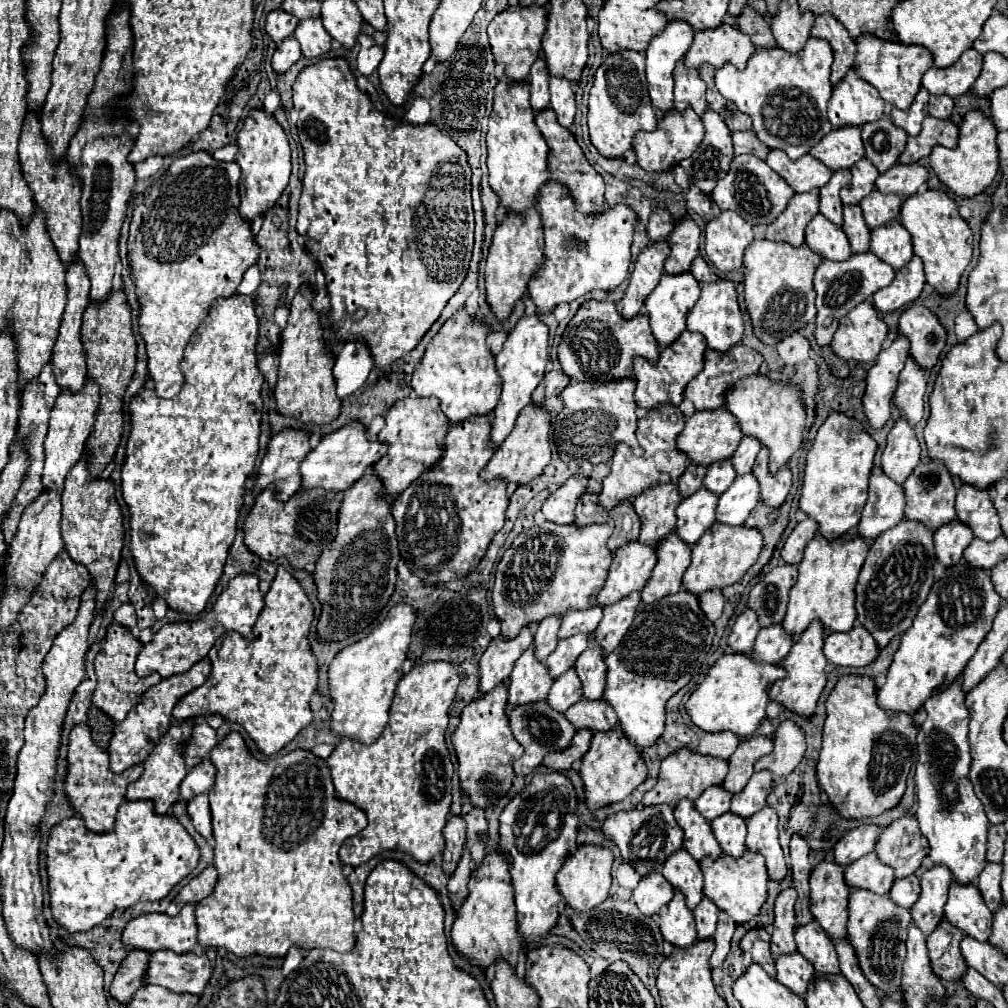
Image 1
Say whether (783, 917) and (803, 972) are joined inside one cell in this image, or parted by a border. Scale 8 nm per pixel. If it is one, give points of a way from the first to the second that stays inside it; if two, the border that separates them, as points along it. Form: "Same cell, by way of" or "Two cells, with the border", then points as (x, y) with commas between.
Two cells, with the border (775, 959), (778, 959), (778, 956), (788, 955), (792, 952), (797, 951)

